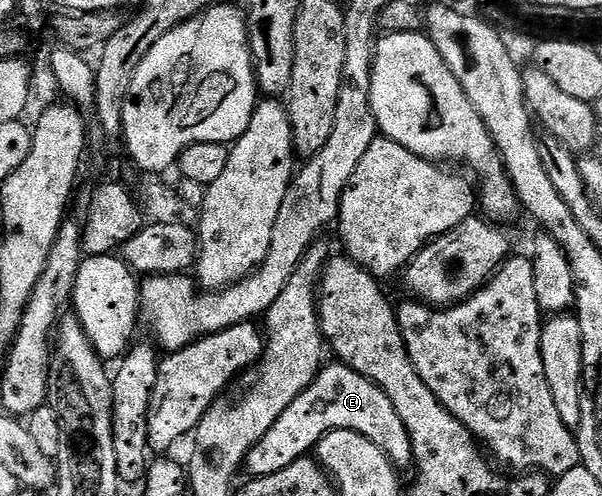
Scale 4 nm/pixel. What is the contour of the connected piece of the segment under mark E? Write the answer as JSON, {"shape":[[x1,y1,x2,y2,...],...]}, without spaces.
{"shape":[[328,362,316,375,312,385,294,400,265,437,250,449,246,461,247,475,255,478,286,470,290,462,305,459,320,443,320,439,334,430,354,430,362,434,378,445,397,469,413,467,410,434,406,434,406,426,402,426,402,418,398,418,398,410,394,410,390,398,386,398,386,394,382,394,382,390,374,386,370,378,358,374,350,366]]}

